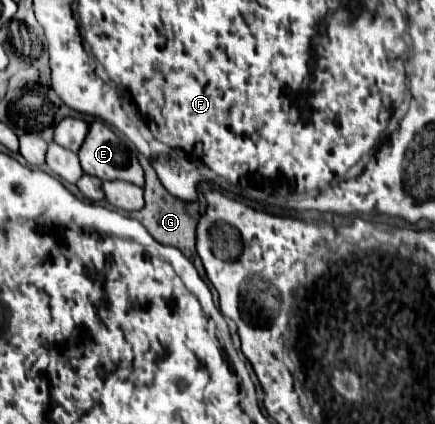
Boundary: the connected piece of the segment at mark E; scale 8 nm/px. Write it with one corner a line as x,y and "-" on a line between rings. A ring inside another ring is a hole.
93,121
89,125
89,133
87,133
87,139
85,143
81,145
79,149
79,161
81,161
81,167
87,175
95,175
103,181
127,181
127,183
133,183
137,187
143,187
145,185
145,179
143,179
143,169
137,161
137,153
135,149
129,149
105,123
101,121

